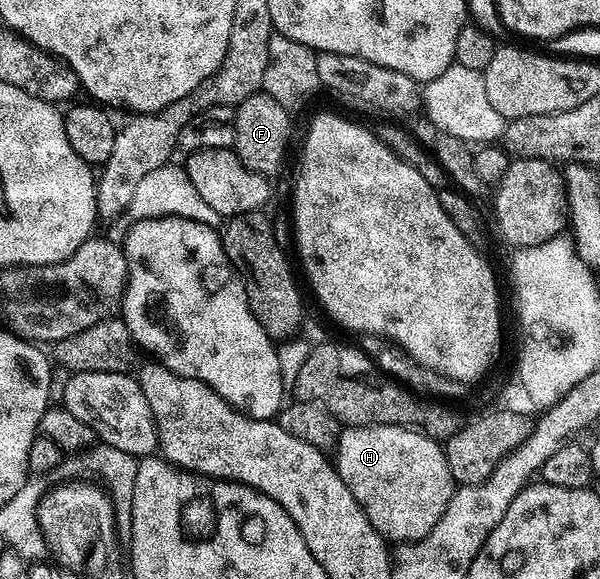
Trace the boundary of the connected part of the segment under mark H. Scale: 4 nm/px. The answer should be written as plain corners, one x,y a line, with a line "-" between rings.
391,424
346,426
339,431
337,452
338,477
344,486
348,486
352,498
356,498
371,526
387,541
413,542
425,538
436,522
440,522
448,502
454,496
456,481
452,470
448,470
445,447
439,441
425,436
421,430

